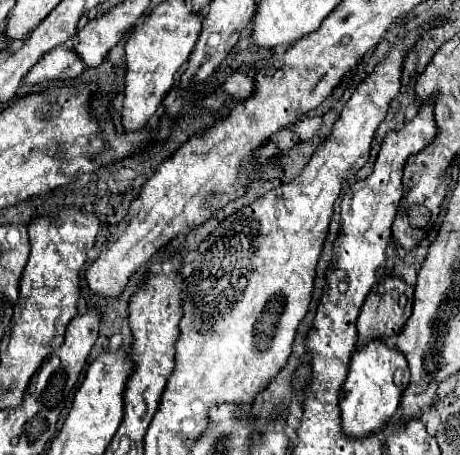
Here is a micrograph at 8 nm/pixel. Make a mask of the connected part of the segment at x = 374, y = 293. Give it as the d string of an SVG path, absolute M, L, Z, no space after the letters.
M391 275L387 277L385 281L373 285L373 289L369 291L365 303L363 303L363 309L361 309L361 315L357 319L357 329L359 329L359 341L357 341L357 347L365 345L367 341L375 339L375 337L381 337L381 339L387 339L389 335L397 335L401 333L405 321L409 319L411 315L411 307L413 307L413 285L407 285L405 281L401 281L399 277Z

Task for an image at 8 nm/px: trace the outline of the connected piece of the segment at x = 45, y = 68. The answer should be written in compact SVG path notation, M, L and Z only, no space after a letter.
M55 47L53 51L45 53L33 69L27 73L25 81L35 85L41 81L55 81L55 79L73 79L85 69L81 57L73 53L71 47Z

